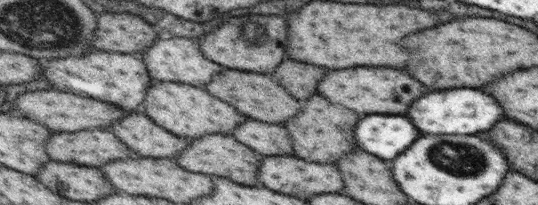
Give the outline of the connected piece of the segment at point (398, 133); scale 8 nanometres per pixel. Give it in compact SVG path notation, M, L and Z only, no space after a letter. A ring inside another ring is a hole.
M364 116L356 124L356 146L372 156L394 158L406 148L418 132L400 116Z

